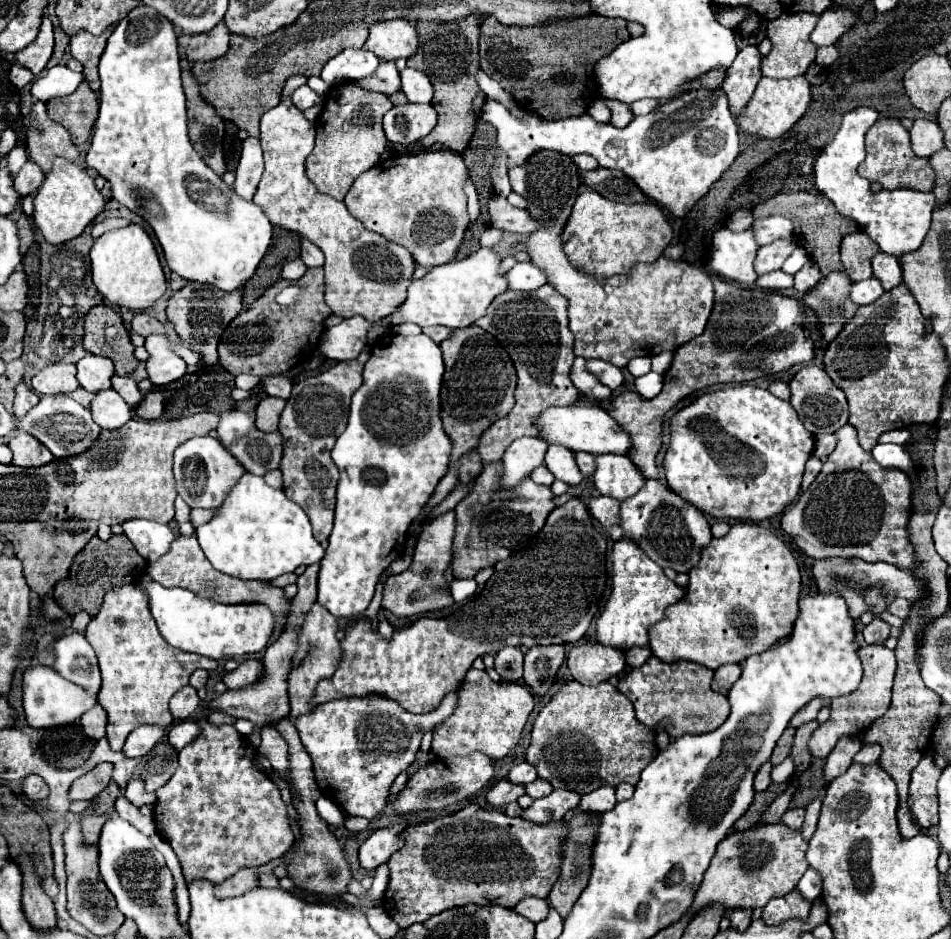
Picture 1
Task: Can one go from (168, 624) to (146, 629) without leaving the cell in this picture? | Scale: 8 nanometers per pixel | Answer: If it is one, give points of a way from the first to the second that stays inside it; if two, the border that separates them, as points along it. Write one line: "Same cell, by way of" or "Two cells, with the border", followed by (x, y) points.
Two cells, with the border (143, 590), (147, 596), (148, 610), (151, 612), (153, 619), (155, 619), (163, 639), (169, 645), (181, 651), (196, 653)

